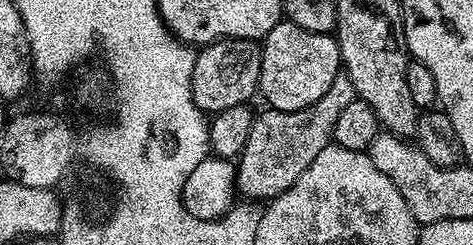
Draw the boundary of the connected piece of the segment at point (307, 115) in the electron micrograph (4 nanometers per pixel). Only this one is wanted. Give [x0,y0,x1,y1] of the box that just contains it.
[235,73,358,201]

